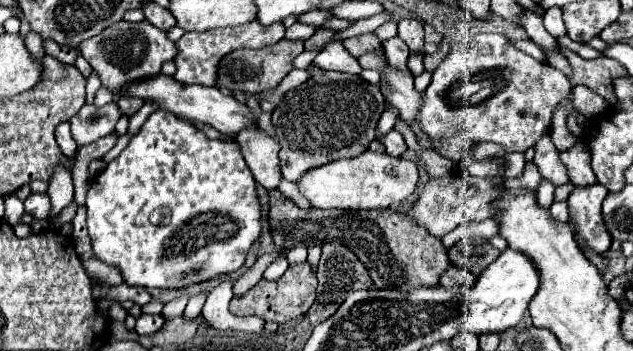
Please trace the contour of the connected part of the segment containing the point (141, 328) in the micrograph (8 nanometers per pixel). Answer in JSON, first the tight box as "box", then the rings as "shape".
{"box":[135,314,165,334],"shape":[[[143,314],[139,320],[137,320],[137,326],[135,326],[135,332],[137,334],[155,334],[163,328],[165,320],[161,314],[153,316],[153,314]]]}

